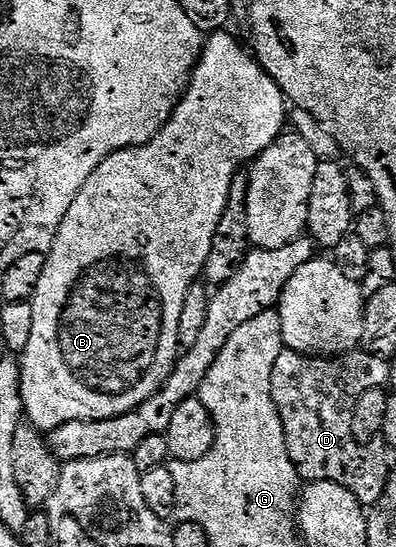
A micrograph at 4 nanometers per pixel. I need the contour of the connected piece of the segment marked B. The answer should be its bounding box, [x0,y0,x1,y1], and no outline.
[19,31,287,435]

